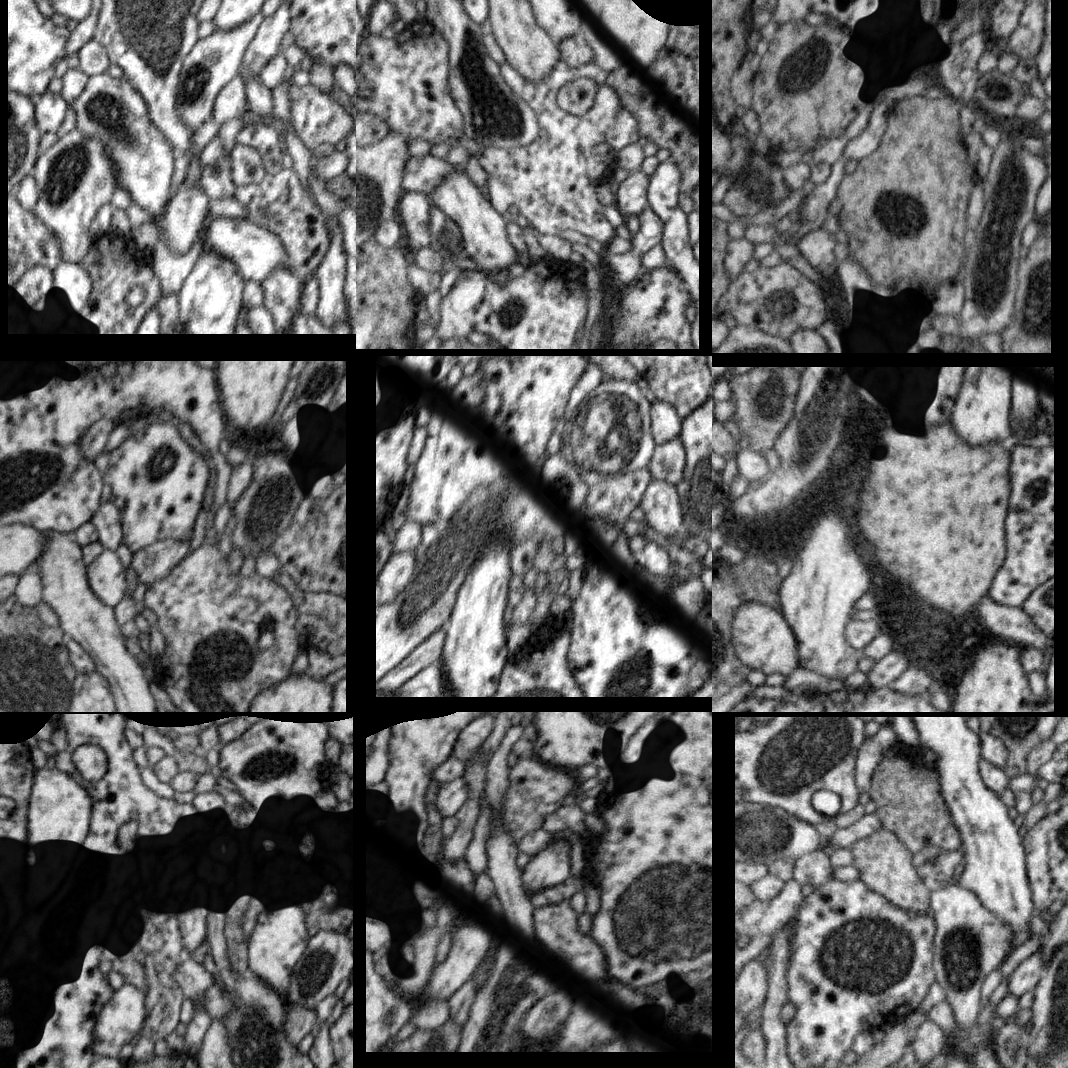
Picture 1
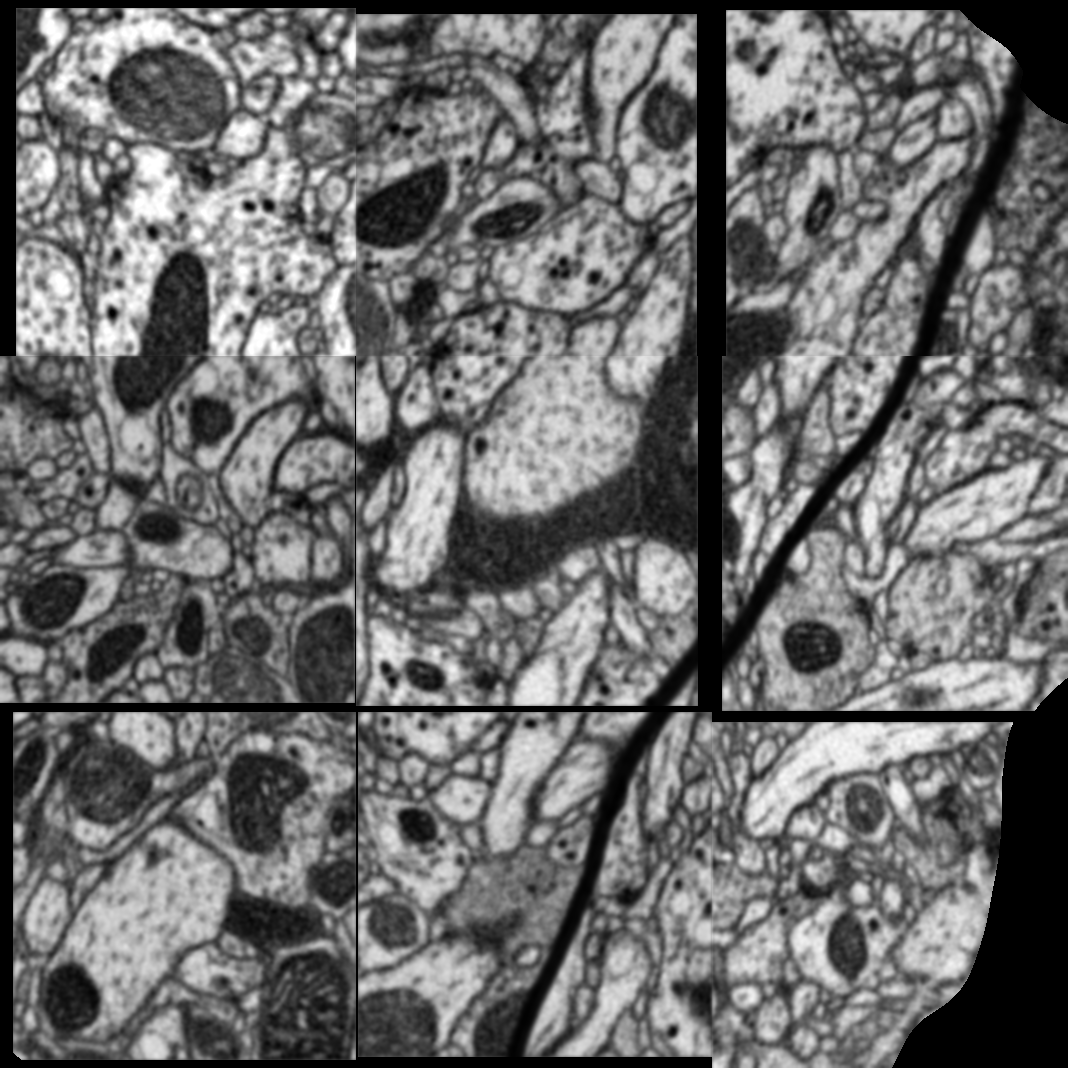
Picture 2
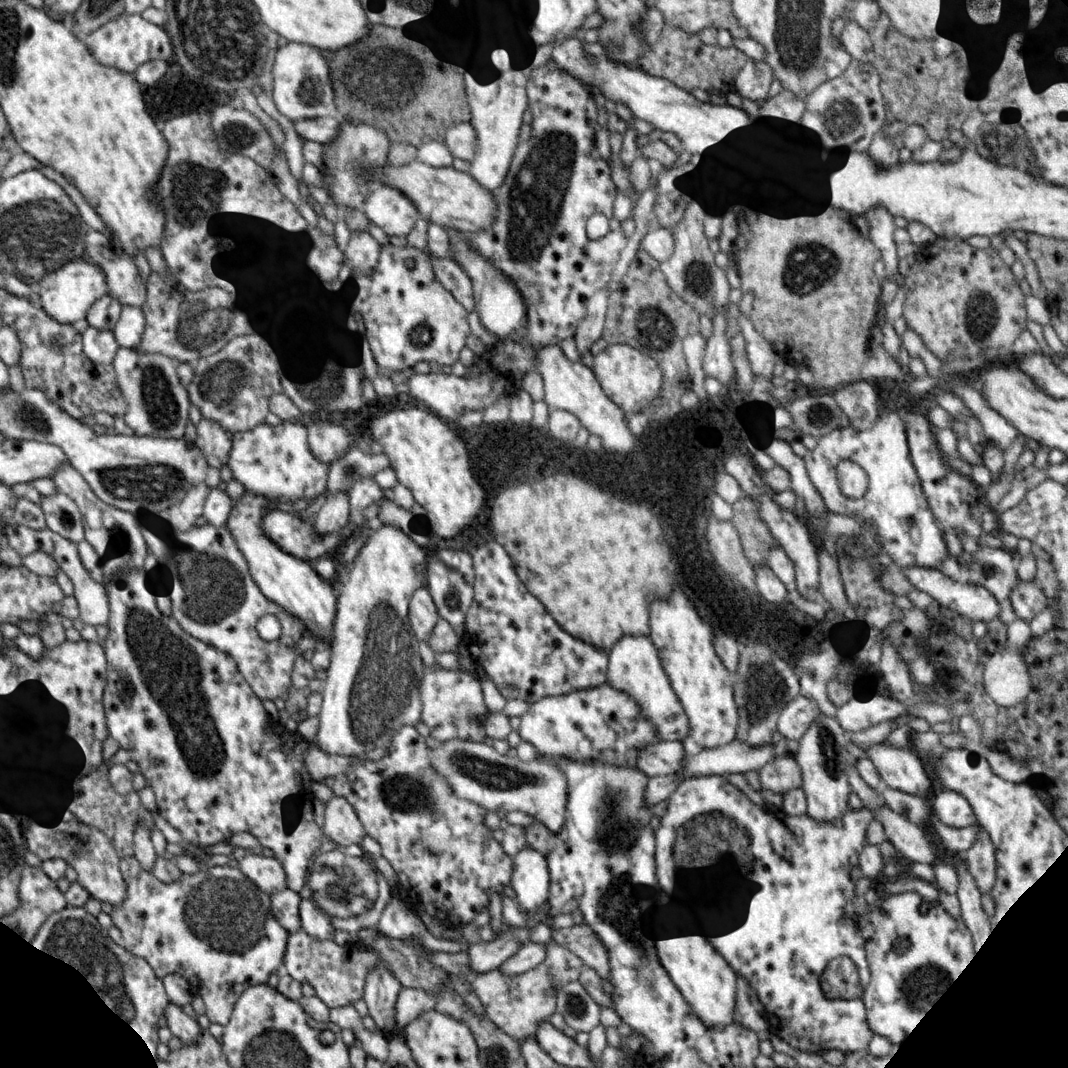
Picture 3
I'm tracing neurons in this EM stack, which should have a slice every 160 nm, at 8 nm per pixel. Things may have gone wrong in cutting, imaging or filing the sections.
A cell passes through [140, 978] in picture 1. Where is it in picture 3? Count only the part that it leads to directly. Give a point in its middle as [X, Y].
[587, 945]

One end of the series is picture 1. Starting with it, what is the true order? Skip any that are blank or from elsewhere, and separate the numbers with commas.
1, 3, 2

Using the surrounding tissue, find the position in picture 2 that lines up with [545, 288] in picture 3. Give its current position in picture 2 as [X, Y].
[599, 692]

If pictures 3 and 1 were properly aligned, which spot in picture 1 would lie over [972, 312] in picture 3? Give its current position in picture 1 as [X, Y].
[803, 76]

